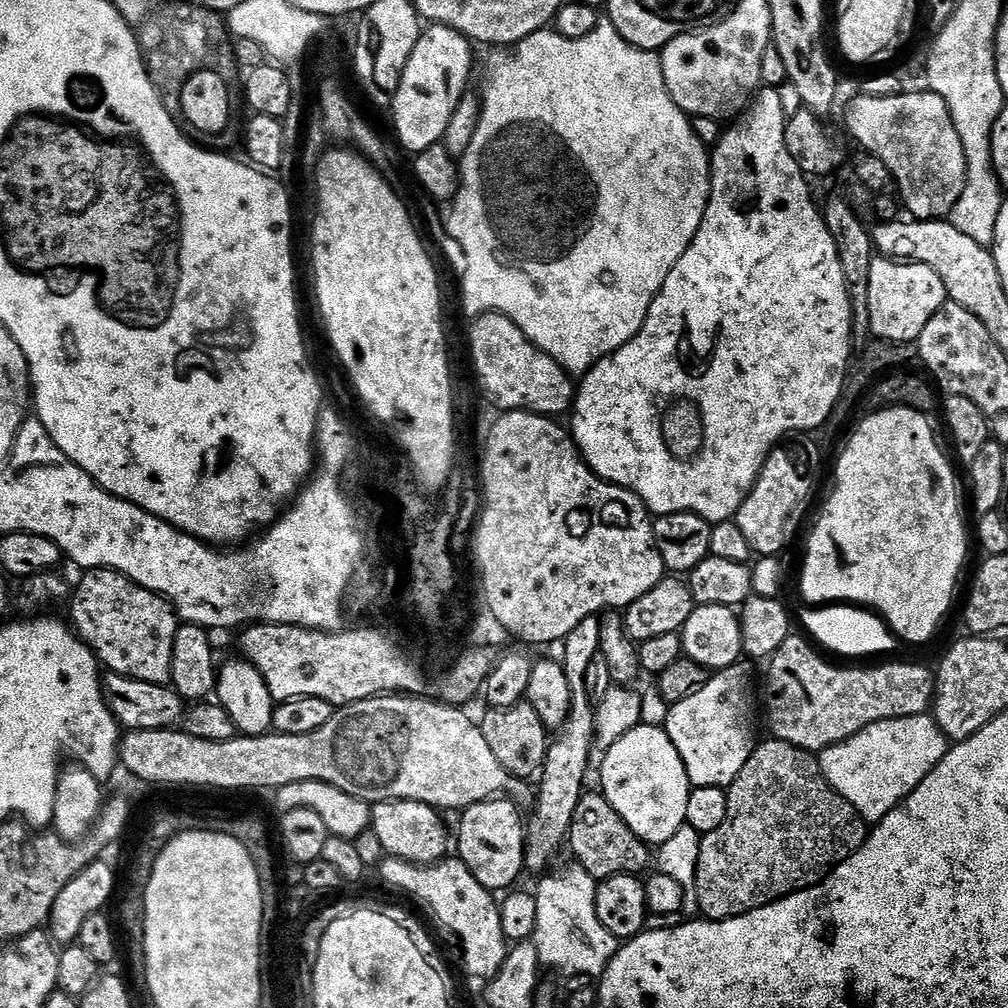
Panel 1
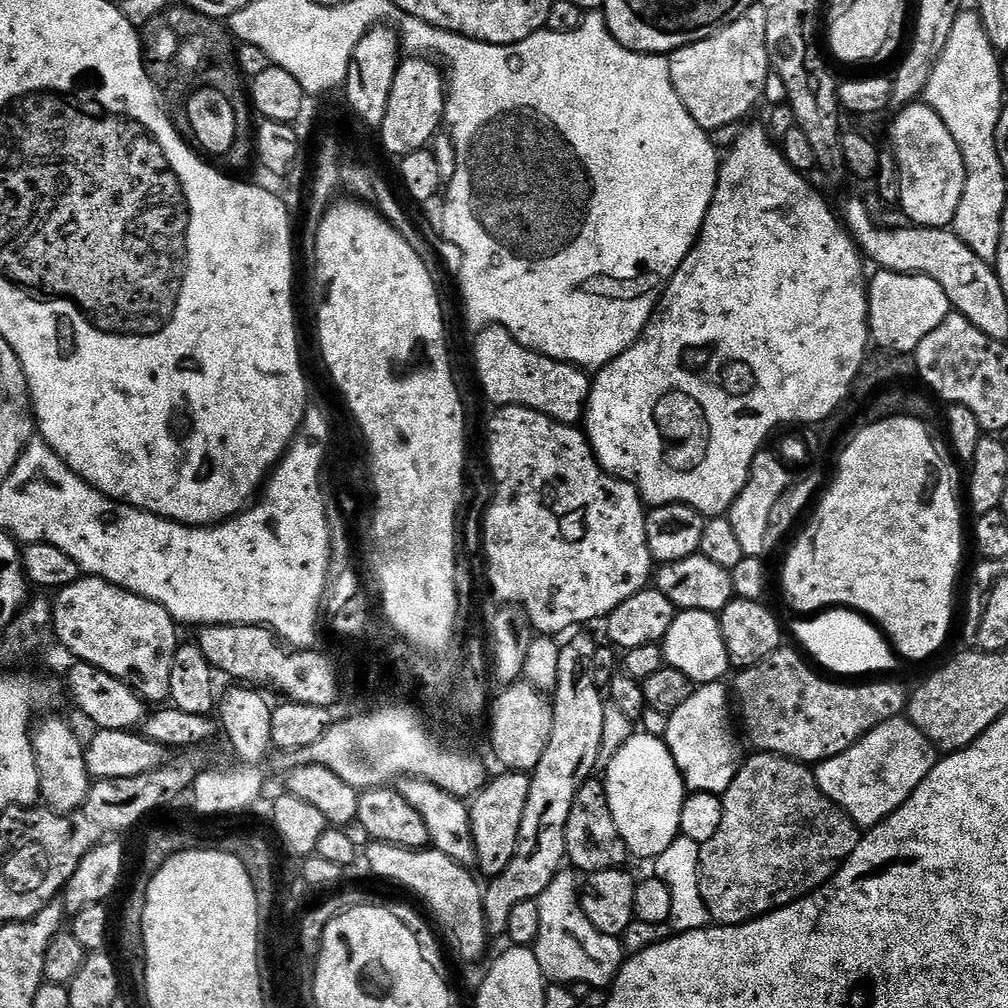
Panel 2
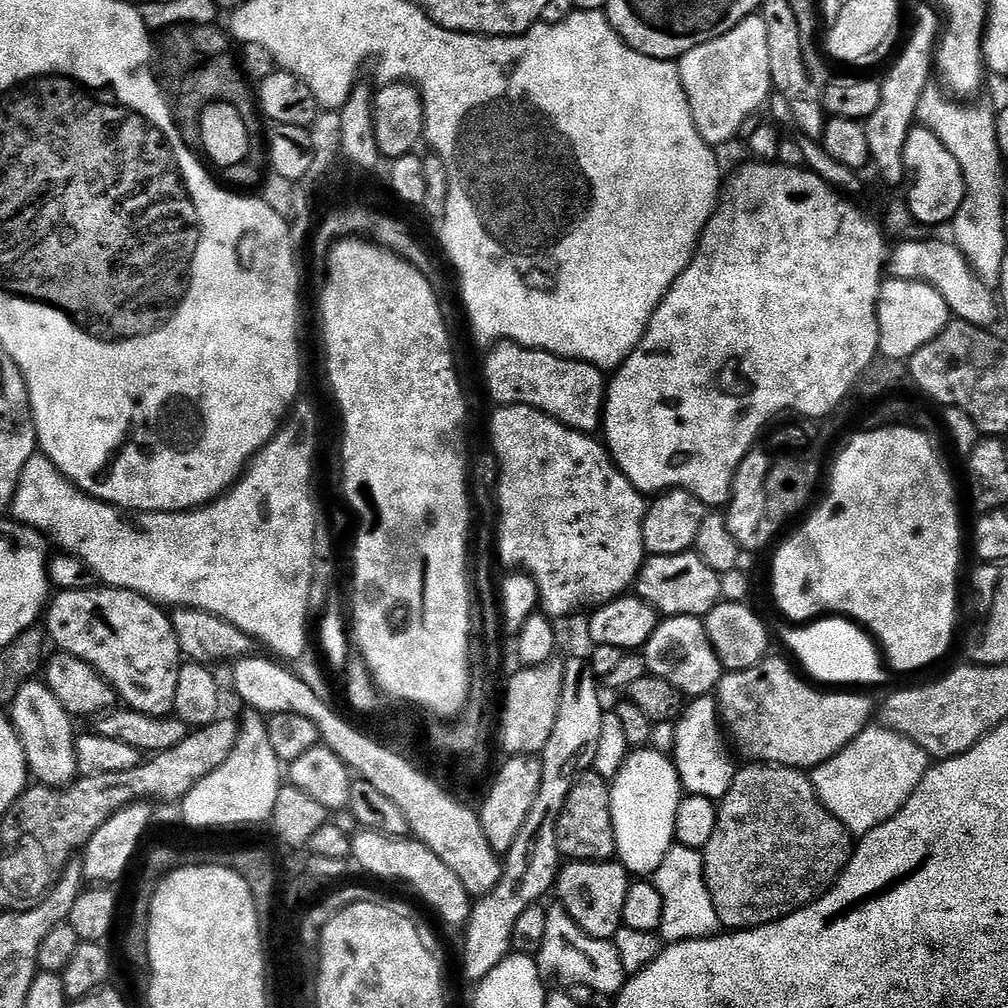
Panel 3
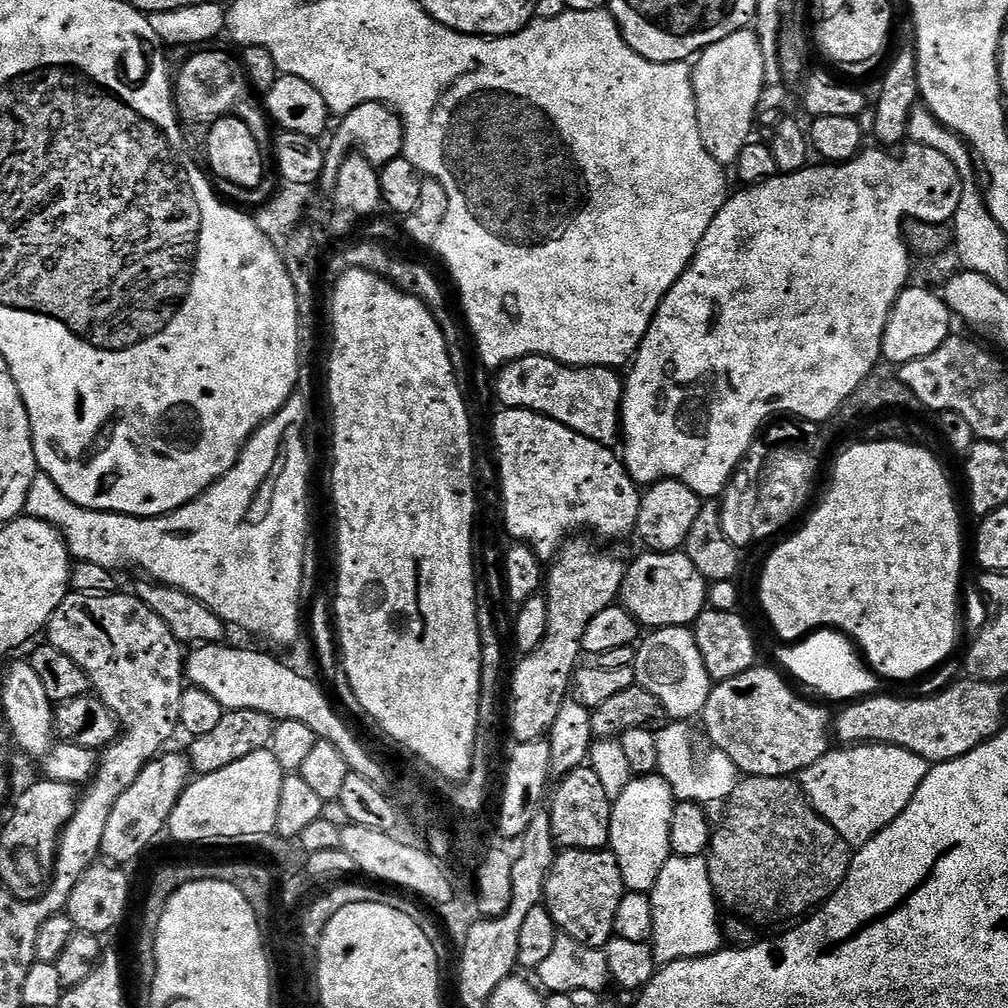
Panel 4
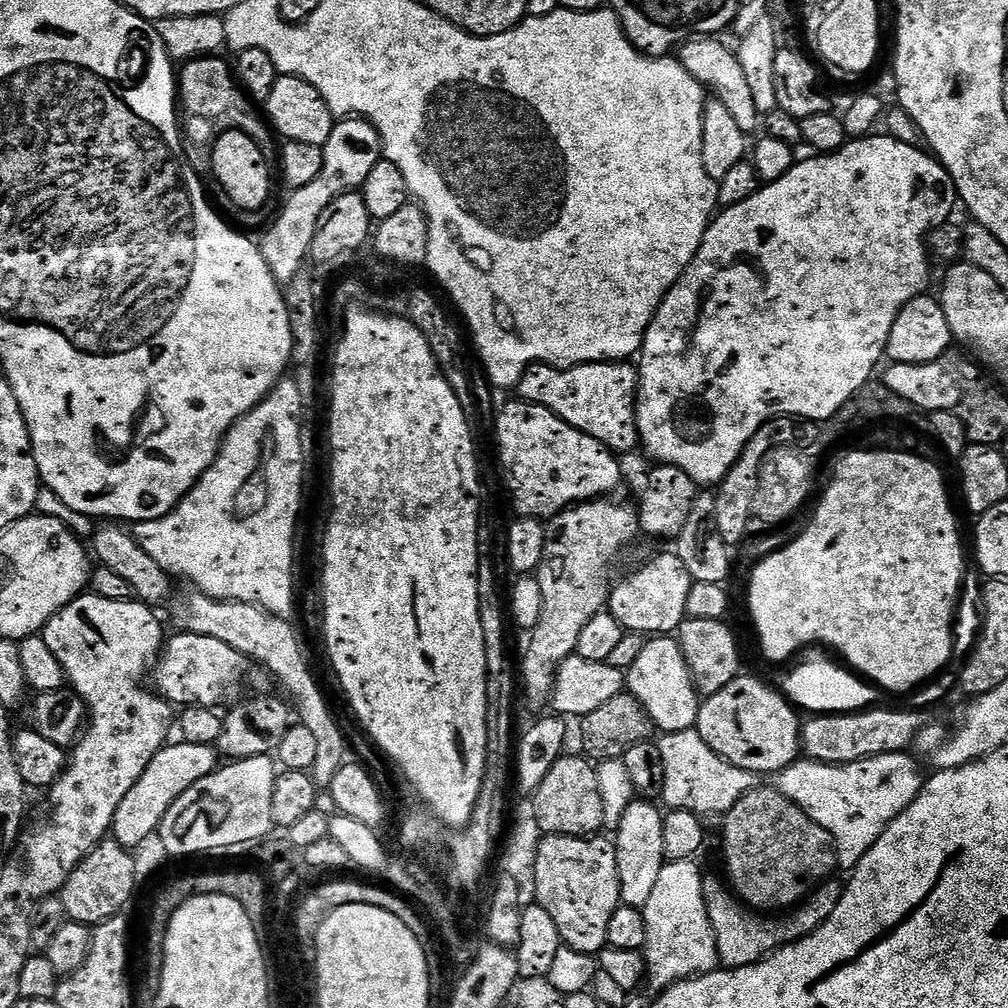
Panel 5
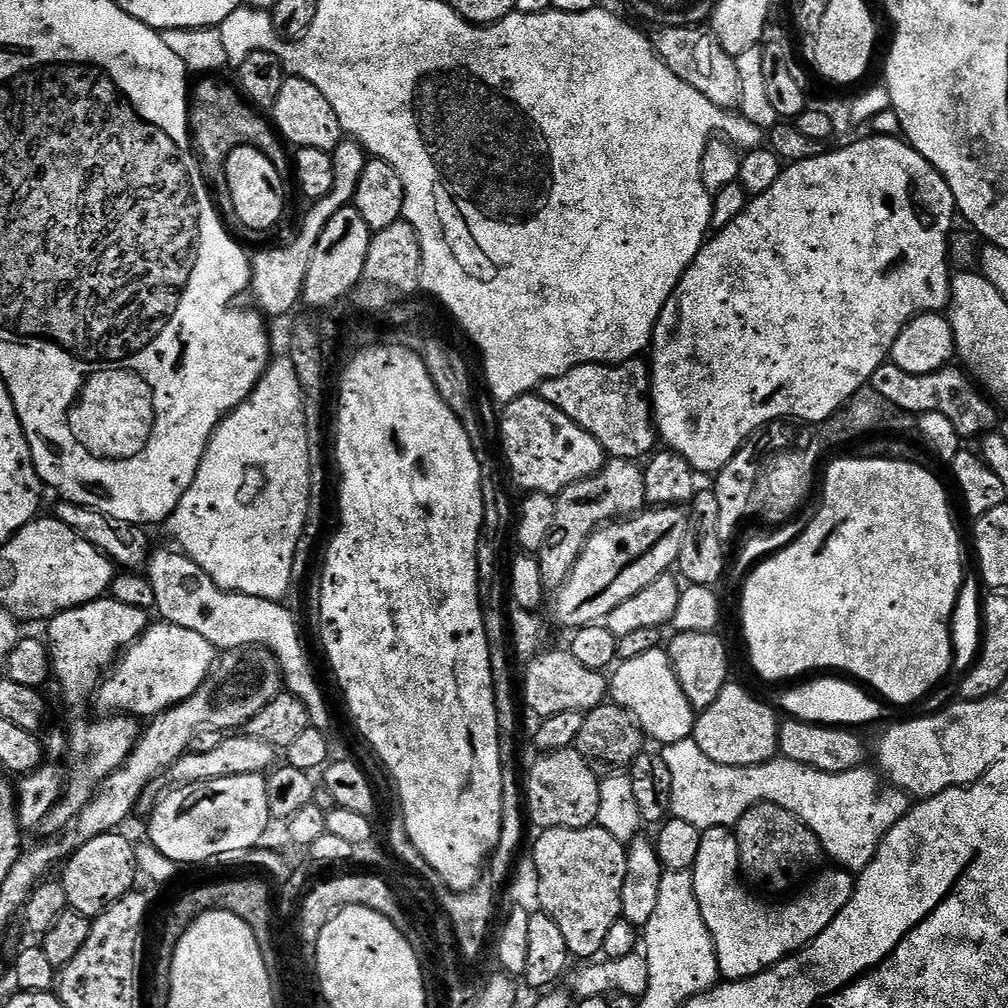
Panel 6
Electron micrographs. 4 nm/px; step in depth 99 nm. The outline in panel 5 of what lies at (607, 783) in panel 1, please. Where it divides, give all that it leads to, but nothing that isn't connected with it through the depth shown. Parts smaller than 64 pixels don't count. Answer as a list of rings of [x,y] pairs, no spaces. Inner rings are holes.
[[[643,798],[633,800],[614,830],[620,899],[623,903],[639,909],[643,909],[646,902],[650,902],[650,893],[654,890],[654,885],[658,883],[658,874],[662,874],[662,866],[666,862],[662,846],[664,818],[661,809],[658,810],[656,807],[655,803]]]

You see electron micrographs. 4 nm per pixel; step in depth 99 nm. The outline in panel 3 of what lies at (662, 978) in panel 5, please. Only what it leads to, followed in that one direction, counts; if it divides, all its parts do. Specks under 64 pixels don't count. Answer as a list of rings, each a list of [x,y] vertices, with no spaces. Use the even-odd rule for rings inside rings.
[[[673,844],[666,858],[662,858],[662,866],[658,866],[654,883],[658,894],[662,894],[662,922],[658,936],[665,945],[705,940],[721,931],[718,910],[714,910],[714,902],[706,886],[704,854],[701,849]]]

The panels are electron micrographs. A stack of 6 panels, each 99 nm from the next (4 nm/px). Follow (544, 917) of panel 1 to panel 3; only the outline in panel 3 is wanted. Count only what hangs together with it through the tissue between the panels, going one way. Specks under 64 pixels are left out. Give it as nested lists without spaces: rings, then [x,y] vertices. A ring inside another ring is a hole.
[[[559,904],[547,909],[545,941],[536,961],[545,981],[556,980],[569,987],[588,986],[593,993],[606,994],[609,998],[619,995],[628,977],[613,941],[595,939],[586,934]]]

